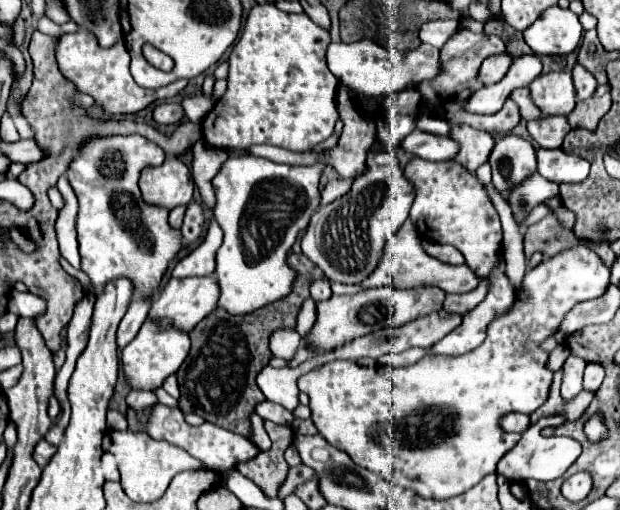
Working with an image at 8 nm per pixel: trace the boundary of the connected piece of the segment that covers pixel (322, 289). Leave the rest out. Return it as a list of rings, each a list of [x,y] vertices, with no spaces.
[[[319,278],[319,280],[315,280],[315,282],[311,284],[311,298],[313,298],[315,302],[325,300],[325,298],[329,298],[329,296],[331,296],[331,288],[329,288],[329,280],[327,280],[327,278]]]

